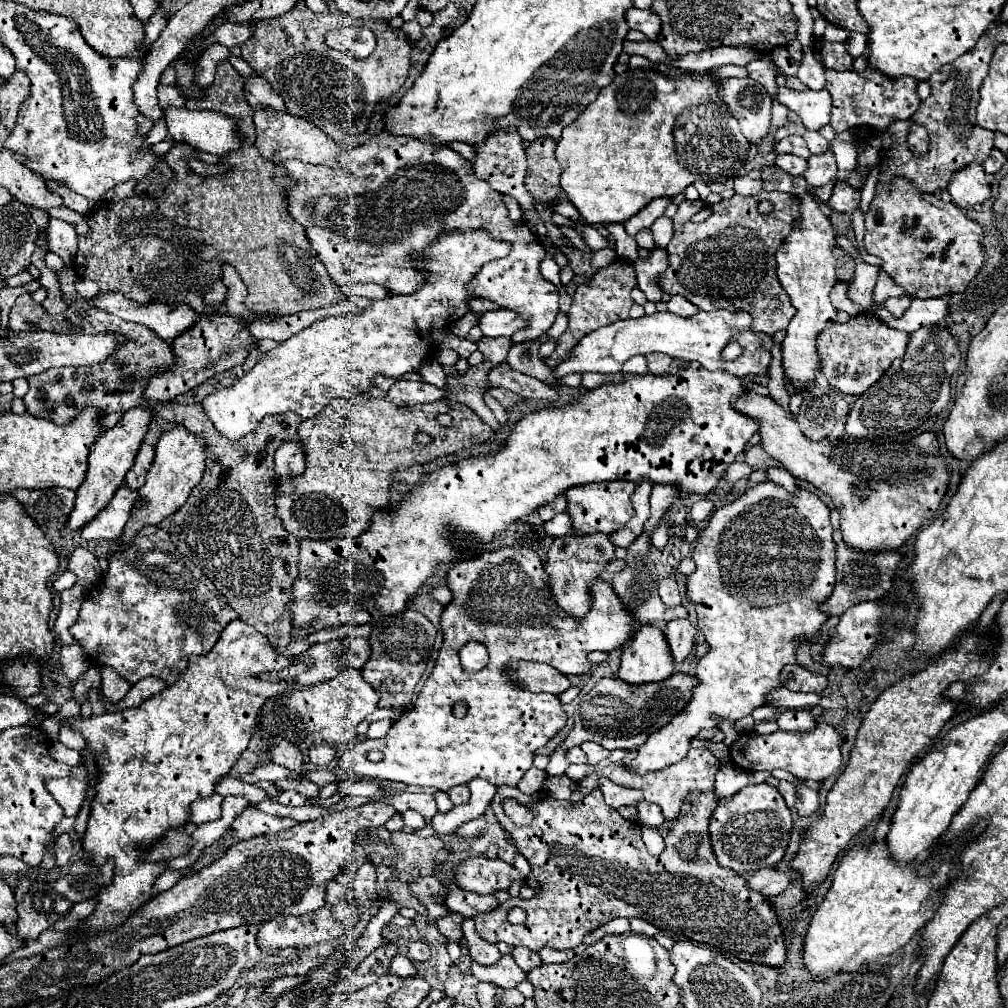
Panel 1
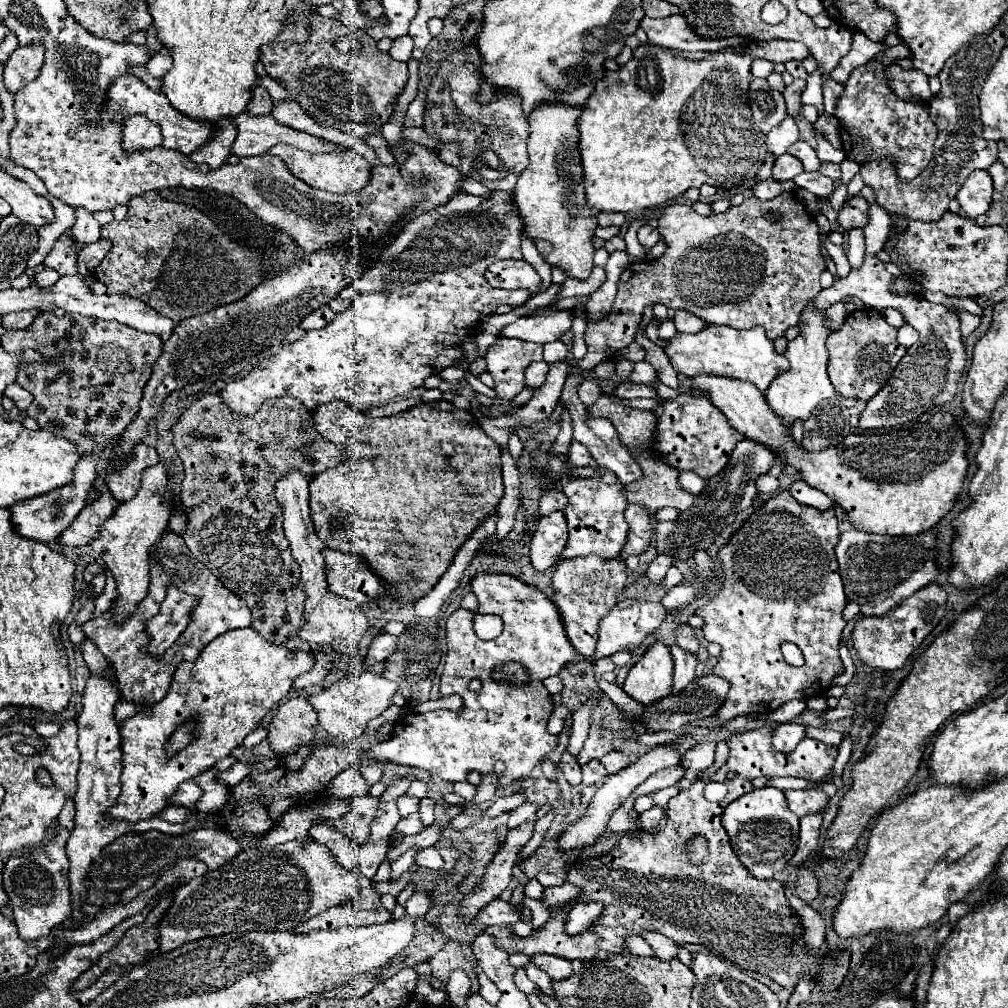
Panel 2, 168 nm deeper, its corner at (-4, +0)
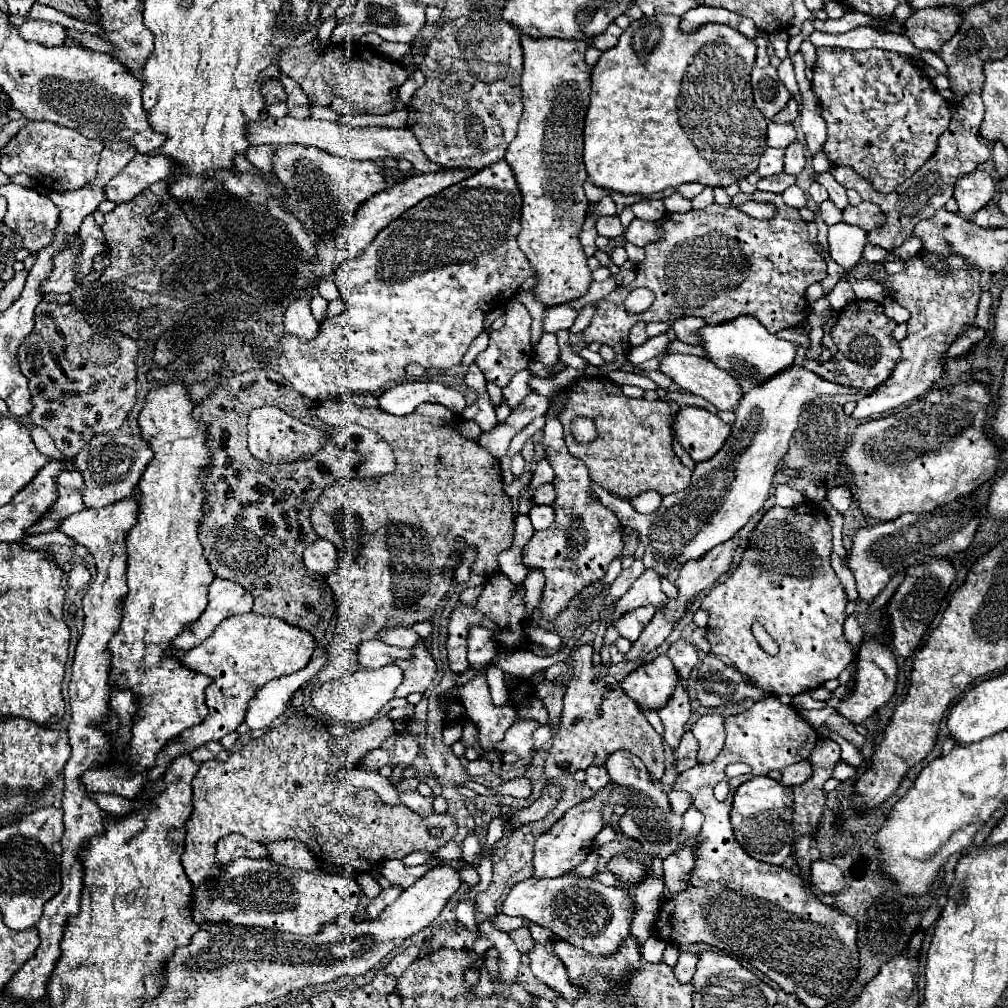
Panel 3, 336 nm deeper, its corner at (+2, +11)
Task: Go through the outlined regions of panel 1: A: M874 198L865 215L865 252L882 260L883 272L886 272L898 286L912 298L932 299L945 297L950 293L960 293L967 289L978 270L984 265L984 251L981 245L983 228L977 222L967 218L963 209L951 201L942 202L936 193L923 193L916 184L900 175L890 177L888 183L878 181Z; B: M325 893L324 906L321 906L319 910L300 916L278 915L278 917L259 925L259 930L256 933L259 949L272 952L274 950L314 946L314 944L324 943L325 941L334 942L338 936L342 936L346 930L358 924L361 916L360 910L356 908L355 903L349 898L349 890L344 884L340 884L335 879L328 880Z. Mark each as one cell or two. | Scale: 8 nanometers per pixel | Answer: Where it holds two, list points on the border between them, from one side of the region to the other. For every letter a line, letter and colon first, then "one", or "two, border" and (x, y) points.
A: one
B: one

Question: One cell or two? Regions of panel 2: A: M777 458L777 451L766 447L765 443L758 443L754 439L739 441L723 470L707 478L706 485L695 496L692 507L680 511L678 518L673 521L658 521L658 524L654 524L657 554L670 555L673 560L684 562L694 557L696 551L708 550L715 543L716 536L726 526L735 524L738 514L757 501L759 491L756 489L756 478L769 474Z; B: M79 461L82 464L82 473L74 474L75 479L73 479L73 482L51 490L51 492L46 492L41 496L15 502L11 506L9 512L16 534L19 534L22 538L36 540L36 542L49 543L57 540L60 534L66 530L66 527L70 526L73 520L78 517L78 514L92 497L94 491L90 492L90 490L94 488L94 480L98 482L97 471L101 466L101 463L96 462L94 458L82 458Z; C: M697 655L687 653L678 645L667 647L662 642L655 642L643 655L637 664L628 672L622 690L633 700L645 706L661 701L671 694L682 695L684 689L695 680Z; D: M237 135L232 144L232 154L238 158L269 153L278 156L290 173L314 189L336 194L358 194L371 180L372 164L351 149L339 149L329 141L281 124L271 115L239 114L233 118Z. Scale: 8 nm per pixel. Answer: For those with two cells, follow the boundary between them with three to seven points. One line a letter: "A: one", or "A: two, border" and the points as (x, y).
A: one
B: one
C: two, border (669, 647), (668, 649), (673, 661), (672, 693)
D: two, border (339, 149), (332, 152), (310, 152), (295, 148), (289, 144), (278, 143), (269, 152)

